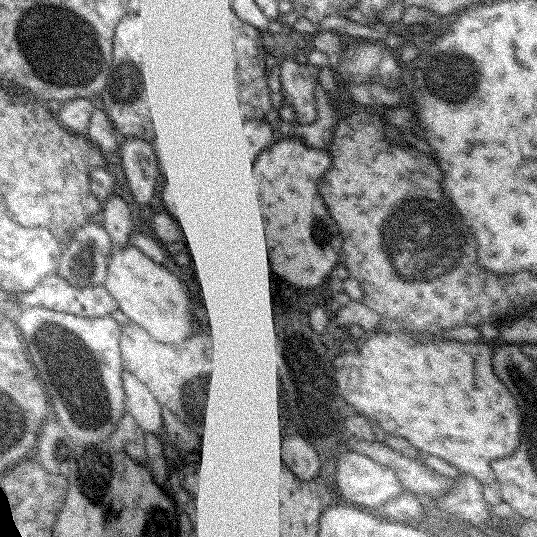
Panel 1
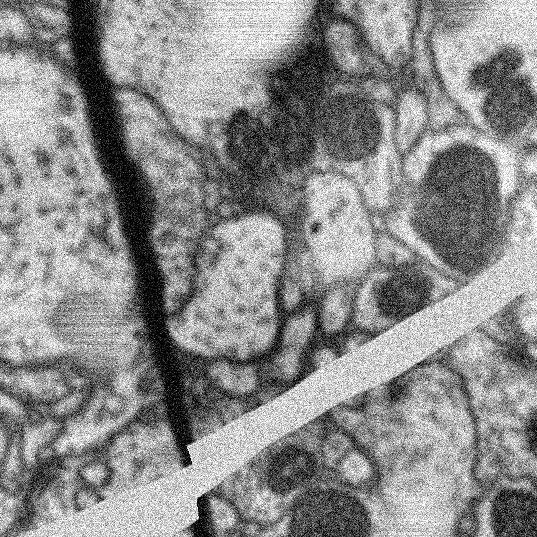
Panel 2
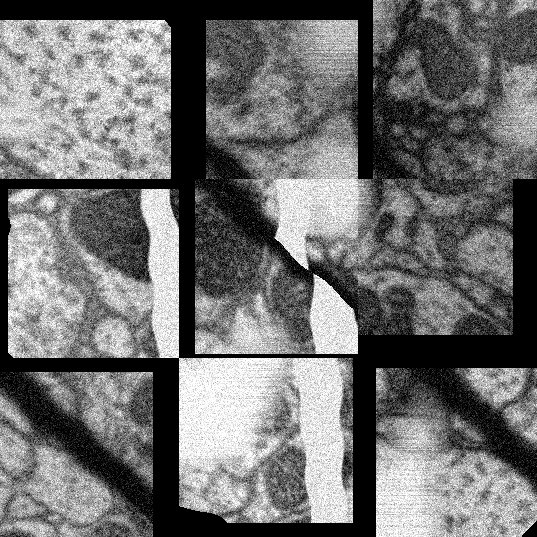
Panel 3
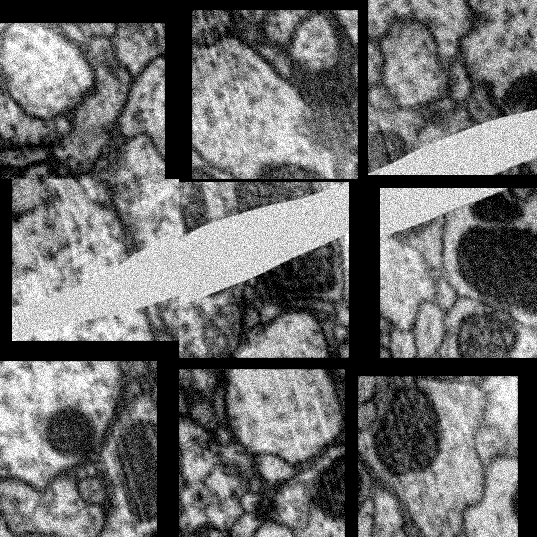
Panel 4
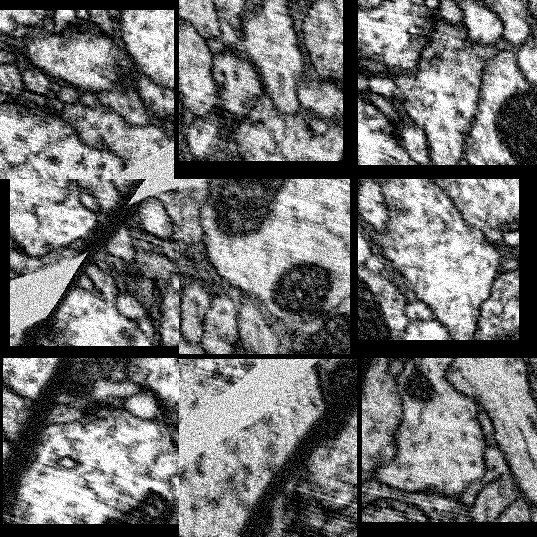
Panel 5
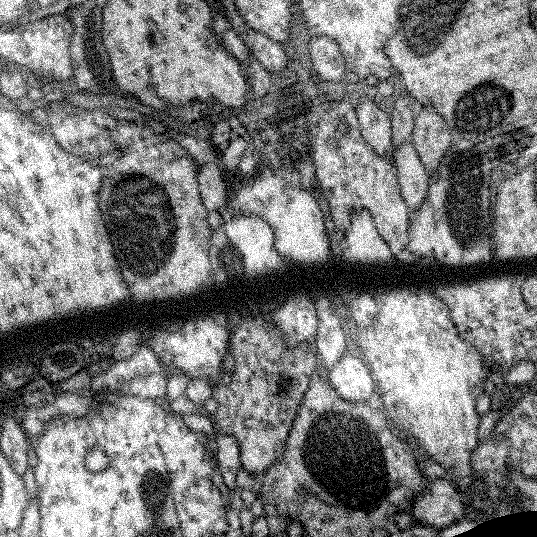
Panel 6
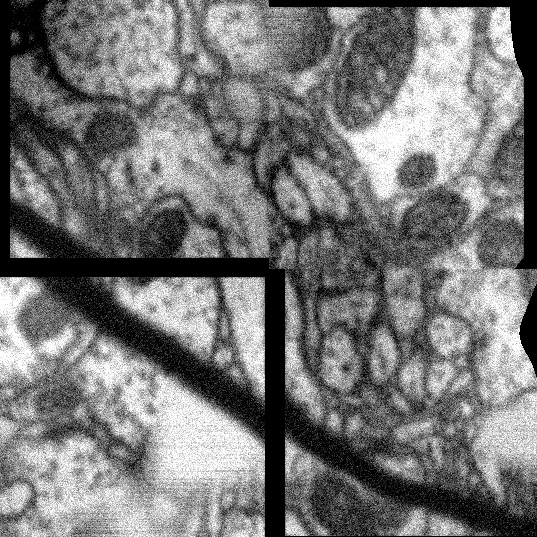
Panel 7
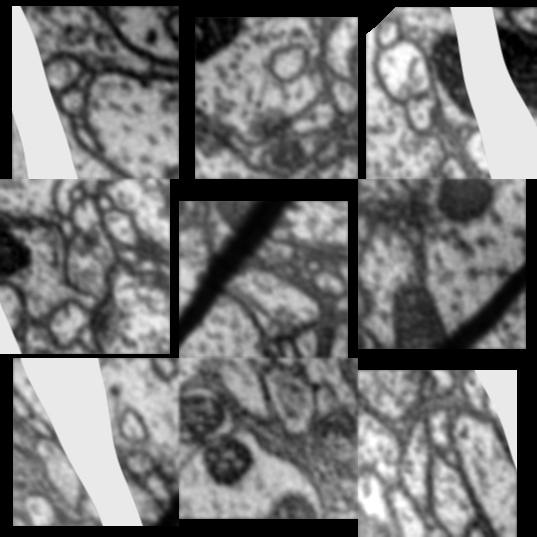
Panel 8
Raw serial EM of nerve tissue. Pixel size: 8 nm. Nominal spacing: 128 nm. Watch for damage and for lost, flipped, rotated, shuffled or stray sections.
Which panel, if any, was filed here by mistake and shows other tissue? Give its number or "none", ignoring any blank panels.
none

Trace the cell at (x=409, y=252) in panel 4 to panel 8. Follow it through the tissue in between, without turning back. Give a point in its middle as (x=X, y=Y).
(x=453, y=508)

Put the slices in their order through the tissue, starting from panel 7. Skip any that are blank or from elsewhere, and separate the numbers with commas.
7, 8, 5, 6, 1, 2, 3, 4

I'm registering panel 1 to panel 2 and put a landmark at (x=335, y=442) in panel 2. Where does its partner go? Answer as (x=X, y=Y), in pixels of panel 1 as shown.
(x=100, y=136)

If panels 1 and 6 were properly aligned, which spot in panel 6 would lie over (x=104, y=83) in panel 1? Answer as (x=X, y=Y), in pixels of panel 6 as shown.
(x=314, y=396)

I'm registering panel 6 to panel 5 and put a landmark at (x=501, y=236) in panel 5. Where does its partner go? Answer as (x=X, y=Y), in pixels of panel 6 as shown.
(x=488, y=358)

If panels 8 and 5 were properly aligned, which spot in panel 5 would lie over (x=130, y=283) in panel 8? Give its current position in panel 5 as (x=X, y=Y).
(x=402, y=80)

